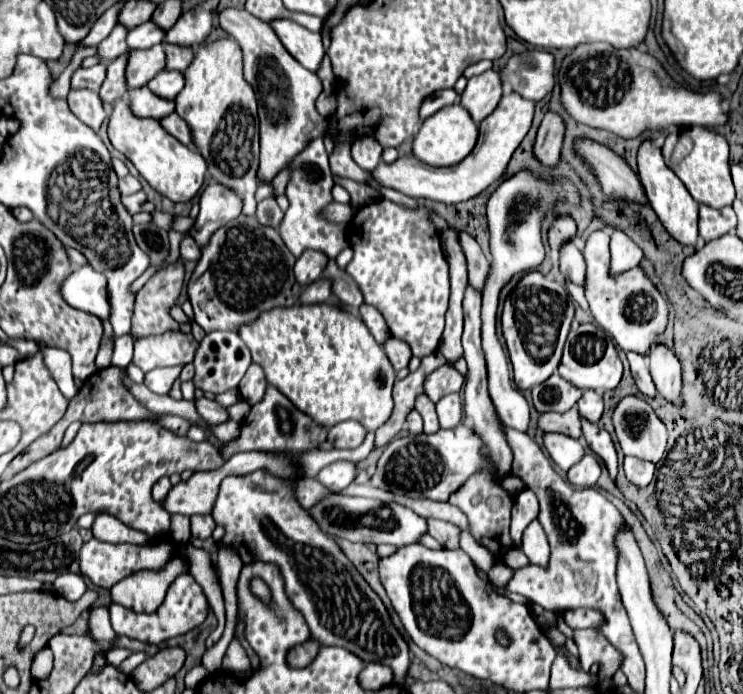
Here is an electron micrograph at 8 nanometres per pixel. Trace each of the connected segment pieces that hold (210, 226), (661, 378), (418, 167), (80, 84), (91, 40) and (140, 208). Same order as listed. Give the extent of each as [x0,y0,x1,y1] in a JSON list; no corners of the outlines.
[[188,184,242,248],[648,346,684,408],[370,92,536,204],[72,64,106,92],[80,4,120,46],[122,190,154,214]]

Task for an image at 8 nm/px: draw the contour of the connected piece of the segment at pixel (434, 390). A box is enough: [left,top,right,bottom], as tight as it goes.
[424,364,464,402]

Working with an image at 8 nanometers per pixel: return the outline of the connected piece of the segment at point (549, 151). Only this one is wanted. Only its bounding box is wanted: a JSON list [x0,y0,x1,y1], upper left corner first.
[536,112,566,166]

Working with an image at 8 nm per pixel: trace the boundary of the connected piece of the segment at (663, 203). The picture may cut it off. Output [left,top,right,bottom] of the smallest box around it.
[638,140,698,246]

